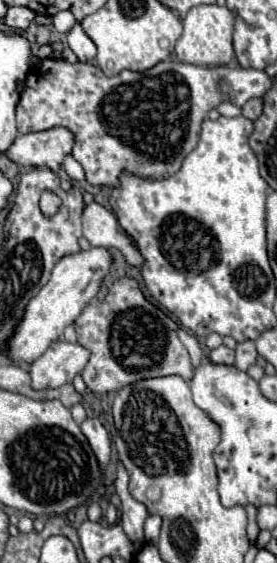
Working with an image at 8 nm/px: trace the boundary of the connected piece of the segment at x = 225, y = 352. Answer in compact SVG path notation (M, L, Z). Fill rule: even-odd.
M221 344L219 348L211 350L207 356L209 356L209 358L213 358L213 362L233 364L233 360L235 360L235 350L231 350L231 348L227 348L227 346L223 346L223 344Z

